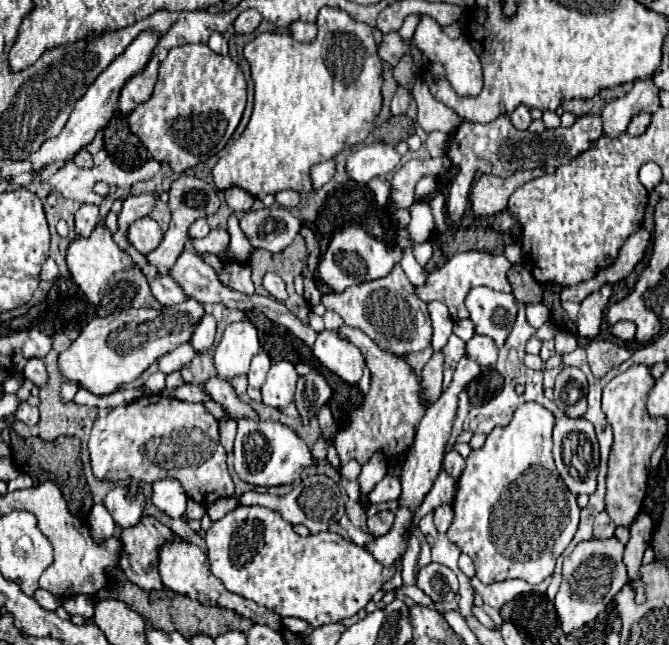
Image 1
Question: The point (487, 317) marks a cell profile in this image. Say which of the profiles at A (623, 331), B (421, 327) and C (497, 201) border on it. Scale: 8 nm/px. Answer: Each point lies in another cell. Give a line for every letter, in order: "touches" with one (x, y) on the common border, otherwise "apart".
A: apart
B: apart
C: apart

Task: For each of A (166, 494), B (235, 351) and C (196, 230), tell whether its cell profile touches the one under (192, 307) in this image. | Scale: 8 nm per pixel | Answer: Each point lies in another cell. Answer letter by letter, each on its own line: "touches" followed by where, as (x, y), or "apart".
A: apart
B: apart
C: apart

